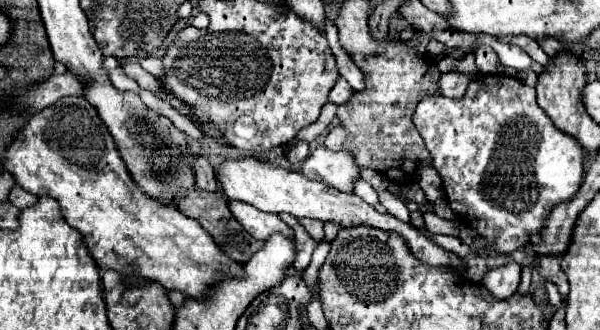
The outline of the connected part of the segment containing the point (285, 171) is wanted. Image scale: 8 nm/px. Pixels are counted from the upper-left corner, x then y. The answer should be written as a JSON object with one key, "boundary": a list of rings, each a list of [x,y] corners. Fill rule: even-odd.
{"boundary":[[[243,156],[243,158],[223,160],[215,174],[217,174],[217,180],[219,180],[223,192],[231,200],[243,200],[243,202],[247,202],[247,204],[251,204],[263,212],[273,212],[273,214],[287,212],[297,219],[317,218],[323,222],[333,220],[333,222],[339,222],[341,226],[371,224],[375,228],[381,228],[381,230],[385,228],[385,230],[401,234],[409,242],[411,250],[415,254],[421,254],[421,260],[429,266],[433,266],[433,264],[447,264],[453,268],[461,266],[461,260],[457,254],[451,254],[451,252],[439,248],[435,242],[431,242],[427,236],[417,232],[413,226],[397,220],[391,214],[379,214],[373,206],[369,206],[359,196],[337,192],[337,190],[325,186],[323,182],[313,182],[313,180],[305,178],[303,172],[299,172],[299,170],[285,168],[285,166],[271,162],[271,160],[263,160],[263,158],[255,158],[255,156]]]}

